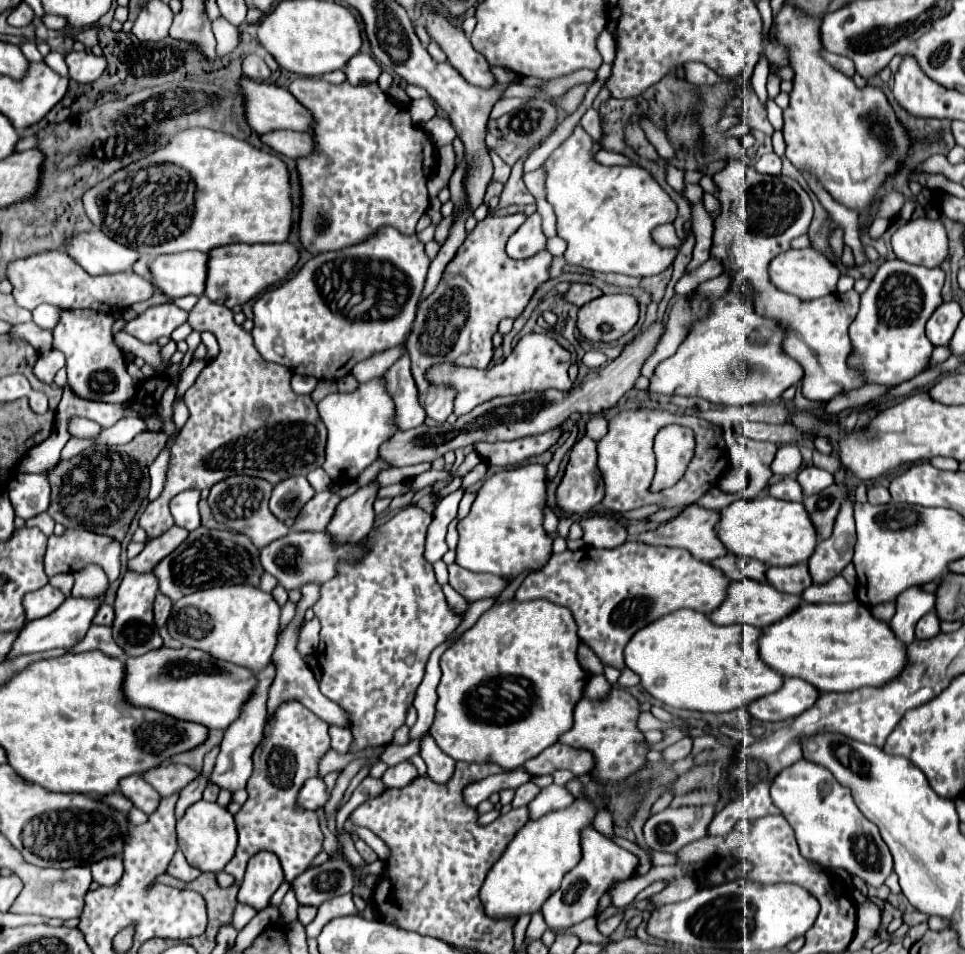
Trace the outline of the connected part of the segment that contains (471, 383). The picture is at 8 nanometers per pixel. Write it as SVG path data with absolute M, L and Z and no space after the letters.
M532 333L524 335L520 343L514 347L512 355L504 359L500 365L480 371L472 367L460 367L456 363L438 363L426 371L426 379L434 385L448 385L456 391L454 415L460 417L472 411L476 405L498 395L520 395L526 391L546 391L546 389L570 391L572 381L568 379L568 367L570 367L570 353L564 347L560 347L548 335Z

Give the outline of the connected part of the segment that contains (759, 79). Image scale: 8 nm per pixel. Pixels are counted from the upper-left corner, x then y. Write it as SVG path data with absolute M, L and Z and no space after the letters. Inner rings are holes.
M762 59L760 65L756 65L754 69L754 75L752 75L752 89L756 91L760 103L766 107L766 101L768 101L768 95L766 95L766 79L768 79L768 73L770 73L770 65Z

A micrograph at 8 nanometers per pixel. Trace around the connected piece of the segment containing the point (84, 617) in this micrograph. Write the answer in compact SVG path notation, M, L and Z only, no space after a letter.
M68 597L54 613L36 619L36 621L28 621L22 631L18 633L10 653L6 659L16 659L20 655L28 655L28 653L40 653L40 651L48 651L48 649L56 649L56 647L72 647L72 643L78 643L88 627L92 617L96 615L96 607L100 605L100 599L74 599Z

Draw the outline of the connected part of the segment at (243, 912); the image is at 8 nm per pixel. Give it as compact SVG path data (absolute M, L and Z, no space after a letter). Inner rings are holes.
M238 903L236 911L234 911L234 921L232 921L234 929L236 929L236 931L242 931L244 925L246 925L254 915L256 915L256 911L252 911L252 907L242 907L242 905Z

